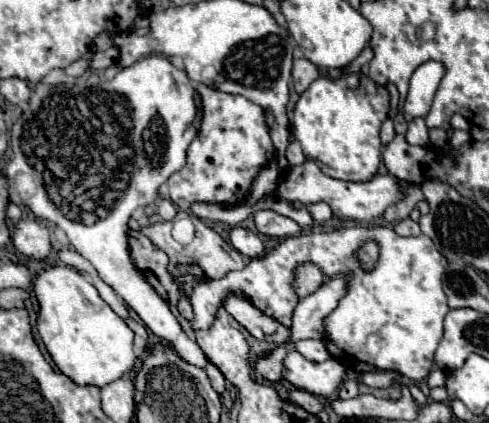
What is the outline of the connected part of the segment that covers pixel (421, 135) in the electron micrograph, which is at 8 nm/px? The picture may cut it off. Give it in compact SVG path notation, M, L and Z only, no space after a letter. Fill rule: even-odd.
M419 117L419 119L413 119L409 123L409 131L405 135L405 139L409 141L409 145L419 145L419 147L429 147L429 135L427 135L427 125L425 121Z

